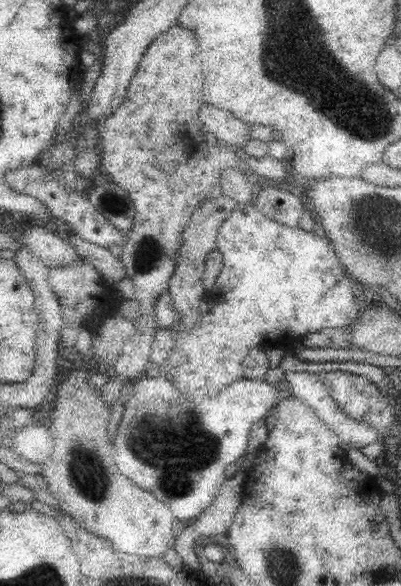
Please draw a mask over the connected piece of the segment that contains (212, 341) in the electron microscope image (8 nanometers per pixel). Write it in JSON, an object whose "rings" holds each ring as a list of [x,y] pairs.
{"rings":[[[253,203],[238,204],[218,226],[215,249],[222,255],[222,267],[214,289],[207,295],[212,309],[203,315],[200,329],[192,329],[175,340],[169,362],[160,367],[160,376],[169,378],[182,393],[186,393],[184,389],[194,395],[204,387],[227,388],[245,376],[243,363],[256,350],[284,340],[286,336],[297,341],[298,337],[325,327],[348,328],[360,317],[350,278],[335,256],[333,246],[319,232],[278,225],[264,217]]]}

